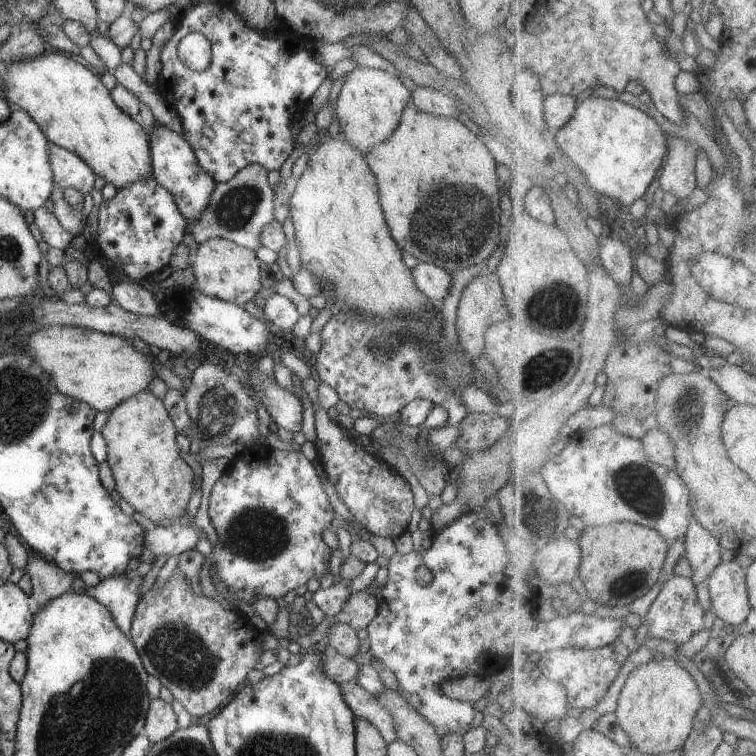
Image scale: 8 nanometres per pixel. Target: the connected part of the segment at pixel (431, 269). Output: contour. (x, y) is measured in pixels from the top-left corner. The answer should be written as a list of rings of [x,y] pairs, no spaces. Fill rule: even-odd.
[[[421,262],[411,270],[411,273],[416,286],[435,306],[439,306],[448,296],[452,286],[452,277],[447,270],[432,263]]]

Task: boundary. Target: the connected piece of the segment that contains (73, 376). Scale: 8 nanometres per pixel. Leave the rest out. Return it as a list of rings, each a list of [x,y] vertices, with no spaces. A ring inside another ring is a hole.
[[[60,300],[44,301],[31,318],[40,330],[26,340],[26,352],[46,371],[55,387],[66,396],[86,403],[96,412],[110,412],[136,393],[148,391],[148,384],[157,377],[152,359],[141,354],[130,341],[138,336],[151,348],[168,350],[173,359],[185,358],[190,365],[204,354],[202,339],[188,328],[181,328],[163,316],[137,315],[114,303],[107,307],[73,305]]]

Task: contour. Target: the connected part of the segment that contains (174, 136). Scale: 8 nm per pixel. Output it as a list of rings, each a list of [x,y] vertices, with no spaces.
[[[160,124],[145,133],[149,138],[151,176],[173,196],[182,216],[193,221],[204,210],[214,190],[215,180],[198,164],[192,147],[182,135]]]

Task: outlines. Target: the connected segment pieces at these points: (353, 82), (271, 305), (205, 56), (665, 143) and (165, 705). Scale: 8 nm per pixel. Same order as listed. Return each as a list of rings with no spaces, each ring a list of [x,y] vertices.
[[[358,66],[346,75],[348,78],[335,102],[334,117],[338,119],[340,126],[338,136],[364,156],[373,146],[390,138],[411,100],[411,91],[398,77],[386,71]]]
[[[277,293],[265,298],[261,305],[264,320],[282,332],[291,331],[301,317],[294,303]]]
[[[190,32],[180,39],[176,48],[182,63],[191,70],[204,71],[211,62],[210,41],[200,32]]]
[[[596,96],[580,100],[572,122],[560,129],[557,139],[598,192],[627,207],[648,192],[670,149],[670,138],[656,118],[622,100]]]
[[[163,699],[150,701],[142,733],[151,740],[152,744],[164,740],[178,729],[177,714],[172,705]]]

